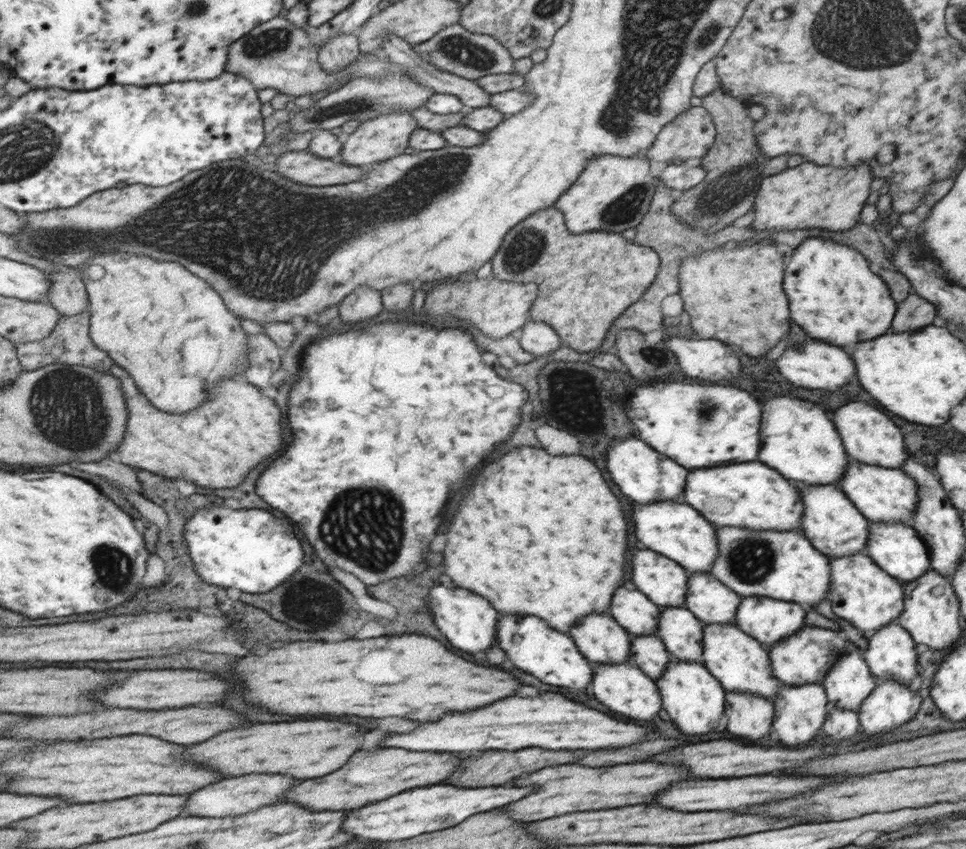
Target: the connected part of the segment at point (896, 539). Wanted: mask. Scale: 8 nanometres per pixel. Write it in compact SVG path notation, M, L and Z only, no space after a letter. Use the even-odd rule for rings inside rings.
M871 522L868 536L868 546L862 553L903 584L913 582L932 568L930 549L912 527L902 525L901 522Z

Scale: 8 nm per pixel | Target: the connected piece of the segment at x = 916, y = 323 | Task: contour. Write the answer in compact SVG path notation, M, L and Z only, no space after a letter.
M912 292L899 302L890 330L893 332L916 331L918 328L932 324L936 315L935 304Z

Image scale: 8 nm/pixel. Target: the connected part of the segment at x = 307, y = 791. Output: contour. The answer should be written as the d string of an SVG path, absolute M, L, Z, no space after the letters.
M380 748L374 752L356 752L352 760L332 776L306 780L298 784L288 796L288 802L304 804L316 812L324 810L352 810L372 802L380 802L394 794L400 794L420 784L438 784L452 774L458 756L454 754L436 754L436 752L408 752L404 748Z

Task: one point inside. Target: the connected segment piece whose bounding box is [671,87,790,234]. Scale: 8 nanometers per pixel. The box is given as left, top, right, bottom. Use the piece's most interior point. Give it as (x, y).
(735, 168)

